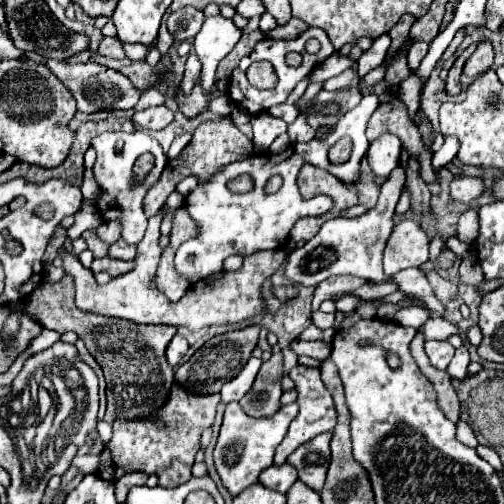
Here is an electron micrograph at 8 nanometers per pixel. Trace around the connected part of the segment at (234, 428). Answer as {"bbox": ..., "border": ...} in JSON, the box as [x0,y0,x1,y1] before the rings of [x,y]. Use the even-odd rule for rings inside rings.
{"bbox":[214,402,298,496],"border":[[[238,402],[226,404],[224,422],[222,422],[220,436],[218,436],[218,442],[216,442],[216,448],[214,448],[214,466],[216,466],[216,472],[218,472],[224,488],[232,496],[236,496],[242,490],[246,490],[248,486],[256,484],[260,472],[264,468],[272,466],[274,450],[282,442],[282,438],[286,436],[288,426],[296,418],[296,414],[298,414],[298,404],[296,402],[282,406],[270,418],[252,418],[252,416],[242,412]]]}

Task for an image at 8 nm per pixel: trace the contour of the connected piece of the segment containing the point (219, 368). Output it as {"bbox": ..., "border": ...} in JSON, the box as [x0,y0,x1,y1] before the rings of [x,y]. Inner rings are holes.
{"bbox":[176,326,260,394],"border":[[[248,326],[242,330],[234,330],[234,332],[226,332],[220,336],[210,338],[202,348],[198,348],[188,362],[184,362],[178,370],[176,370],[176,378],[178,382],[188,388],[190,392],[196,394],[212,394],[212,392],[220,392],[222,384],[232,380],[248,362],[252,350],[256,348],[258,342],[258,332],[260,326]]]}

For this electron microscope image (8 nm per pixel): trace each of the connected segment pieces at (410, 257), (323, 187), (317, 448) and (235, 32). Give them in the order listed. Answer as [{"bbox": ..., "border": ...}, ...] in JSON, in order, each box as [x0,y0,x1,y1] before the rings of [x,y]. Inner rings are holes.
[{"bbox":[384,218,430,276],"border":[[[400,218],[393,227],[384,250],[384,272],[388,276],[410,268],[422,266],[428,260],[430,236],[416,220]]]},{"bbox":[298,166,356,220],"border":[[[304,166],[298,174],[298,186],[304,194],[330,194],[334,198],[334,208],[330,214],[322,216],[326,220],[340,218],[344,210],[356,204],[356,196],[328,170],[320,170],[316,166]]]},{"bbox":[288,432,332,492],"border":[[[324,432],[288,456],[288,464],[298,470],[298,478],[316,492],[322,490],[330,464],[330,438],[332,432]]]},{"bbox":[194,16,242,90],"border":[[[212,16],[204,20],[202,30],[194,38],[194,50],[202,62],[202,86],[208,90],[214,84],[218,62],[236,46],[242,32],[232,20],[224,16]]]}]

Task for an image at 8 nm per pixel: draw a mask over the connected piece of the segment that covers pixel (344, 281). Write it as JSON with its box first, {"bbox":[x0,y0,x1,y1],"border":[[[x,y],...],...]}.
{"bbox":[312,276,364,310],"border":[[[334,276],[334,278],[326,278],[322,284],[316,286],[316,292],[314,292],[314,300],[312,300],[312,310],[318,310],[318,306],[332,298],[332,296],[340,296],[344,292],[350,292],[350,290],[356,290],[364,284],[362,278],[356,278],[356,276]]]}

